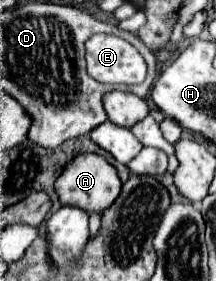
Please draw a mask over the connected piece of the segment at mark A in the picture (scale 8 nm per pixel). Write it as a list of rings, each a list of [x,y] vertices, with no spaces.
[[[85,153],[85,155],[77,155],[71,163],[67,163],[65,171],[59,175],[57,183],[55,183],[55,193],[61,201],[61,205],[71,205],[71,207],[79,207],[87,213],[99,213],[103,215],[105,209],[109,209],[109,205],[115,203],[115,199],[121,193],[121,179],[117,177],[117,171],[111,163],[107,163],[107,159],[103,159],[101,155],[95,153]]]

